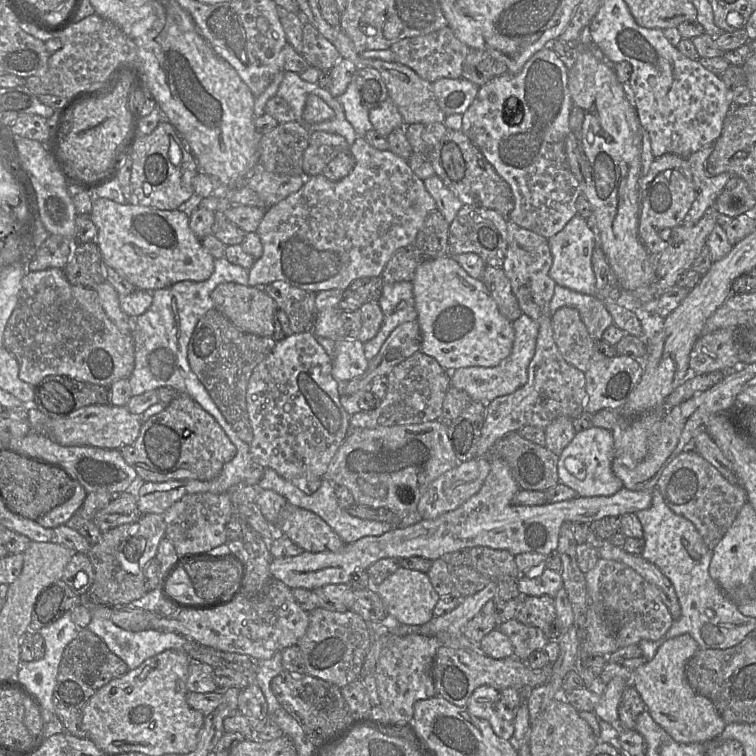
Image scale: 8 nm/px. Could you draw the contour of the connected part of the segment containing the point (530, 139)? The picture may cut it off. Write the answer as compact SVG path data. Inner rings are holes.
M547 46L532 55L518 74L506 73L480 86L473 103L462 115L462 132L511 189L514 208L508 220L547 239L562 231L577 215L576 200L582 195L565 152L570 112L568 66Z

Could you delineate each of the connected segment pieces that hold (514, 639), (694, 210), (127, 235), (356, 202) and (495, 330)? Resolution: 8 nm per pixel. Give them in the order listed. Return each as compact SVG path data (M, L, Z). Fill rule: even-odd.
M515 618L500 624L498 629L509 637L514 656L525 662L535 650L545 648L550 641L541 629L525 625Z
M714 144L706 146L693 154L687 161L691 167L696 198L685 217L683 225L691 227L704 215L706 210L715 205L715 202L732 175L721 173L716 176L709 175L706 171L706 162L713 152Z
M95 198L90 216L98 230L95 242L103 262L115 269L137 290L154 292L181 281L202 282L214 272L215 259L191 230L188 214L181 210L159 210L136 203L121 205L107 198Z
M364 137L356 138L355 142L350 146L350 153L355 159L355 166L346 177L339 181L328 180L322 175L307 177L308 180L300 190L290 194L276 205L265 210L265 215L256 231L263 246L263 253L248 271L248 286L254 287L258 284L267 285L274 281L283 281L294 287L315 293L331 289L343 291L347 289L355 279L364 277L380 277L385 265L392 255L397 250L406 247L415 240L426 217L432 211L437 210L436 203L427 192L423 180L413 173L406 160L398 157L389 150L381 151L372 147Z
M445 256L421 263L411 282L421 332L420 351L434 358L446 371L469 366L495 367L510 355L515 339L512 322L500 313L483 282L470 277L453 257Z

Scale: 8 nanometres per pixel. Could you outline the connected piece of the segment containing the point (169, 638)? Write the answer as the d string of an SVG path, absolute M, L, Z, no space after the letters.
M94 617L87 626L107 647L121 658L129 670L165 650L184 650L186 638L175 632L154 629L127 631L109 619Z

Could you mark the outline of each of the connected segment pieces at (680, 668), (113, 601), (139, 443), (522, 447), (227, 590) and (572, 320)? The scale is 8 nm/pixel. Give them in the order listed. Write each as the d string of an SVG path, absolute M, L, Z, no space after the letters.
M689 634L666 640L655 656L639 666L630 680L643 699L646 710L676 742L705 743L716 739L726 728L721 715L711 700L697 693L689 685L686 665L700 647Z
M155 513L143 514L136 522L102 532L87 553L94 570L93 583L85 595L79 596L86 596L90 603L109 606L126 605L139 599L146 593L143 584L144 568L155 558L164 537L163 515Z
M183 393L161 412L143 422L135 442L119 451L126 463L145 482L211 480L236 455L234 444L218 422L195 400Z
M518 432L497 440L488 457L504 460L520 489L546 491L560 482L559 456L545 446L523 438Z
M230 557L216 560L191 560L184 564L198 597L213 600L230 594L238 582L241 564Z
M569 306L561 307L551 316L554 341L570 365L586 372L597 341L587 331L580 313Z

